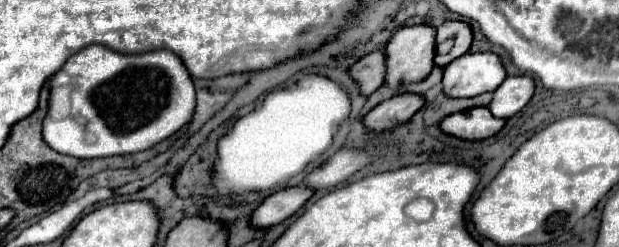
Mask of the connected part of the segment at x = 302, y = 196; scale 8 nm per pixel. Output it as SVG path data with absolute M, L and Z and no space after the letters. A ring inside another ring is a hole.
M306 186L302 188L286 188L268 196L250 218L250 226L256 230L268 230L286 218L290 218L314 192Z

